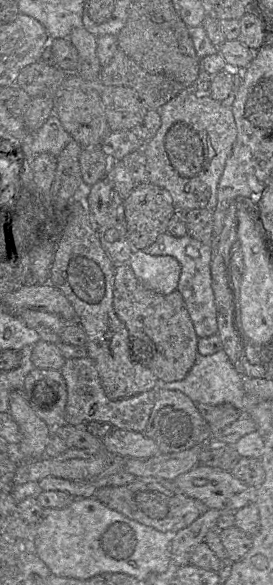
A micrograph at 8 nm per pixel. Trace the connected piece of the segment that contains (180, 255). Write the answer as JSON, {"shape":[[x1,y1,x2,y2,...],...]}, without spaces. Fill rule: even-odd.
{"shape":[[166,232,159,235,156,241,144,251,151,255,169,255,180,263,181,273,177,290,183,297,197,336,205,338,217,334,217,312,210,270,212,253,209,243,202,243,188,234,175,237]]}

